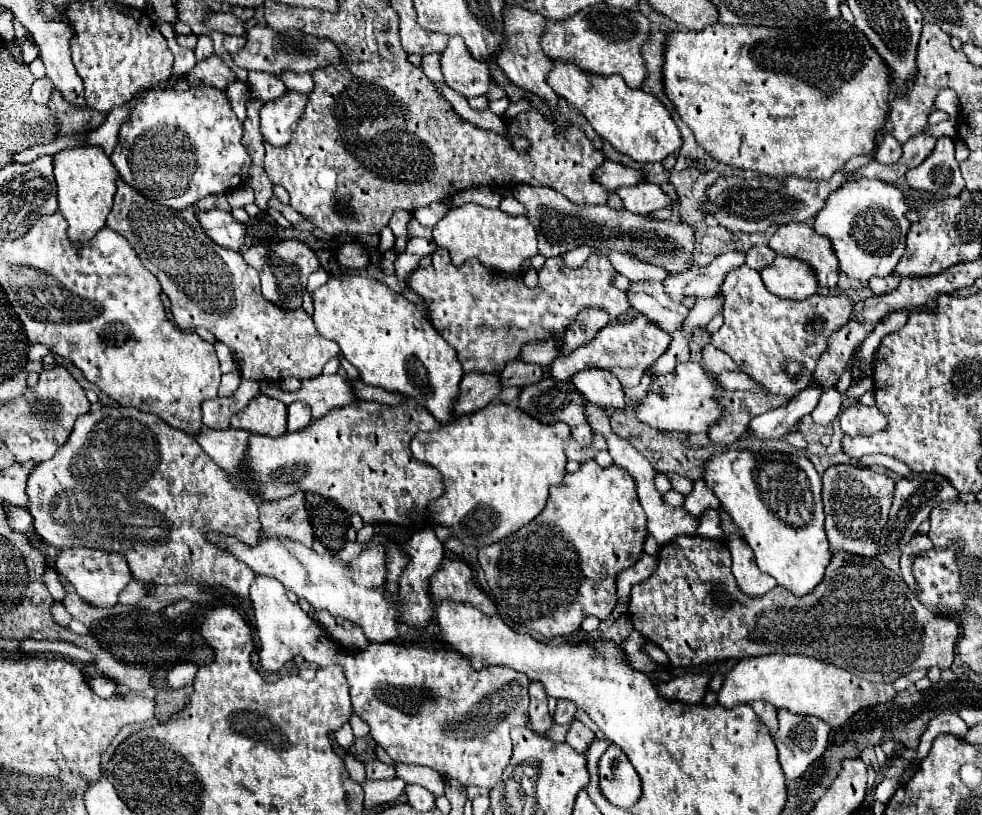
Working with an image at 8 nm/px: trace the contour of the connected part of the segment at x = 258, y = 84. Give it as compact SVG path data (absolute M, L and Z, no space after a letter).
M248 71L248 81L254 87L254 91L260 97L260 101L264 101L264 103L286 93L286 85L282 83L282 79L274 77L274 75L264 75L264 73L258 73L258 71Z

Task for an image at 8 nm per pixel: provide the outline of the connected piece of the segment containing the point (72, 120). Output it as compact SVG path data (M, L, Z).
M54 91L48 107L52 109L52 113L60 123L58 135L72 135L72 133L84 133L84 131L96 129L106 121L106 115L108 115L102 111L92 111L86 105L84 107L74 105L66 101L58 91Z

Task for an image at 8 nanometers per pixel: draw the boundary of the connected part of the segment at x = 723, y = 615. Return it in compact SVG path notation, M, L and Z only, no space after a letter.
M680 535L674 541L670 541L670 543L660 547L660 551L658 551L658 567L652 573L652 577L632 587L630 601L628 601L628 615L630 615L632 623L634 623L634 629L644 639L656 643L668 655L672 667L694 667L694 665L700 665L700 663L714 663L714 661L722 661L722 659L736 659L736 661L740 661L740 659L752 659L752 657L772 655L772 653L788 653L788 655L800 653L800 655L806 655L806 657L814 657L814 659L820 659L820 661L832 663L832 665L836 665L840 669L846 669L852 675L868 679L868 681L894 683L898 677L902 677L902 675L906 675L906 673L910 673L914 669L928 669L928 667L950 669L950 665L954 661L954 643L956 643L956 637L960 633L956 621L952 621L948 617L942 619L942 617L934 615L932 611L928 611L918 601L918 597L908 589L904 579L896 571L884 567L878 559L870 557L866 561L864 559L858 561L856 555L850 555L846 551L832 551L832 559L830 559L830 565L826 567L824 579L822 579L822 583L812 593L808 593L808 595L794 595L786 587L778 585L770 593L766 593L764 597L748 597L748 595L744 595L738 589L734 575L730 573L730 563L732 563L730 561L730 551L728 551L724 539L704 539L704 537L696 537L696 535Z

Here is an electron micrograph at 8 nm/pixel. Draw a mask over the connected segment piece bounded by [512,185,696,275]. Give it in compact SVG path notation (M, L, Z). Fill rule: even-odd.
M520 185L516 189L512 189L512 195L526 205L526 217L528 221L534 225L536 235L538 235L538 253L544 257L562 257L564 253L588 245L598 253L606 253L606 251L618 251L624 255L632 255L644 263L652 263L656 267L662 267L668 271L668 275L680 275L686 269L692 267L694 263L694 255L696 255L696 229L684 221L672 223L672 221L660 221L654 219L650 215L634 215L630 211L616 211L608 205L576 205L570 199L566 199L564 195L560 195L554 189L548 187L528 187L528 185Z

